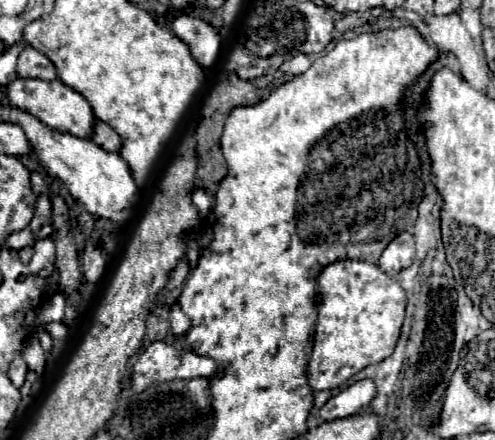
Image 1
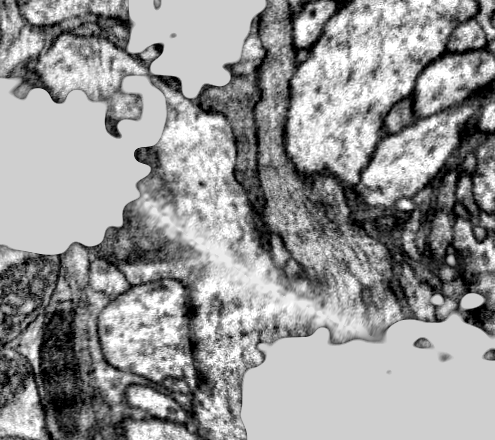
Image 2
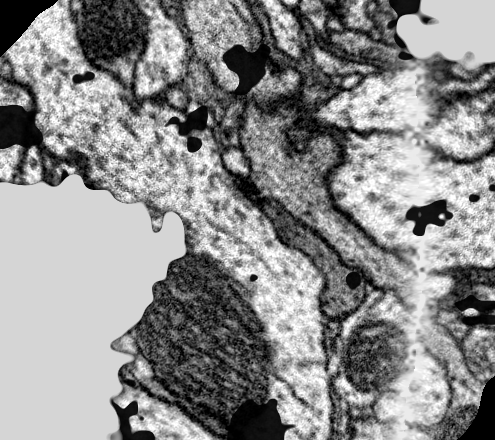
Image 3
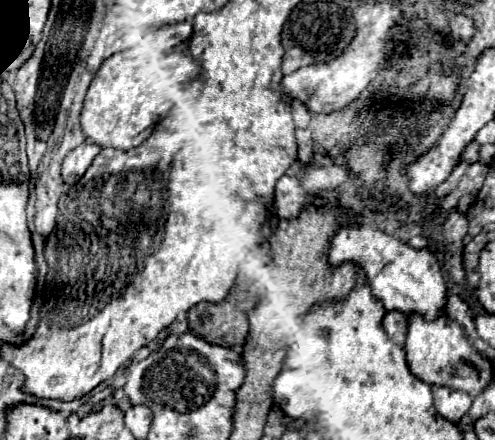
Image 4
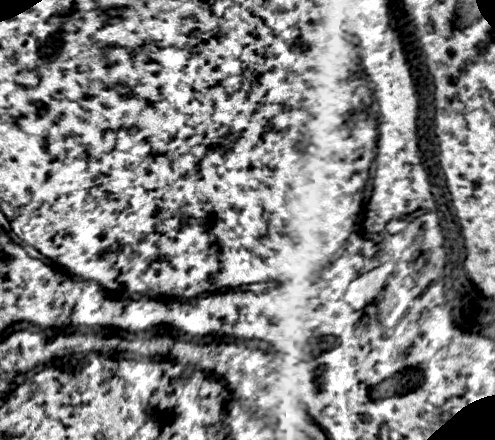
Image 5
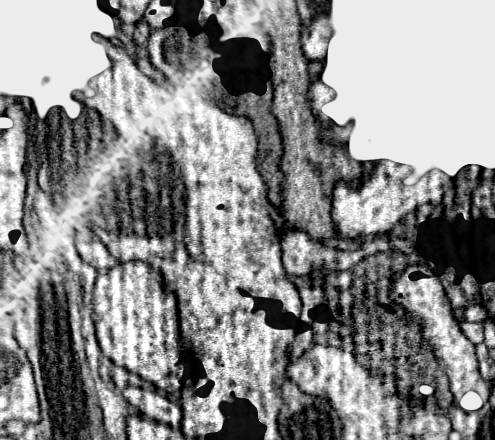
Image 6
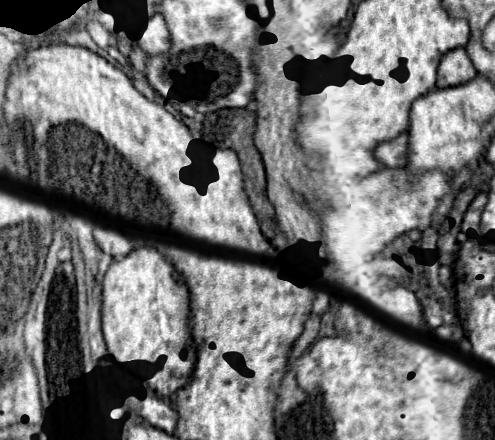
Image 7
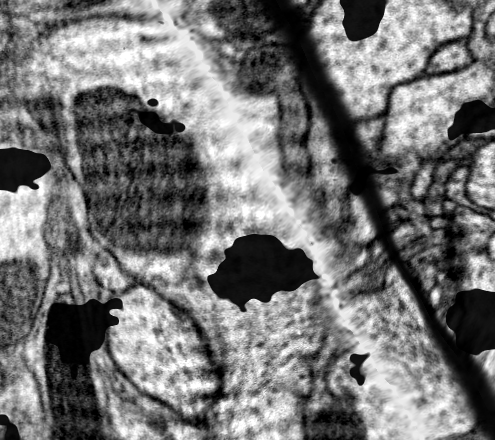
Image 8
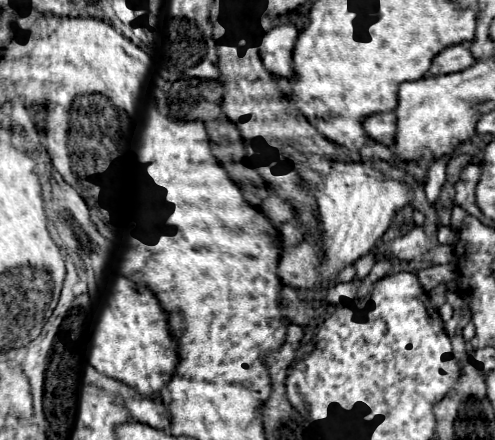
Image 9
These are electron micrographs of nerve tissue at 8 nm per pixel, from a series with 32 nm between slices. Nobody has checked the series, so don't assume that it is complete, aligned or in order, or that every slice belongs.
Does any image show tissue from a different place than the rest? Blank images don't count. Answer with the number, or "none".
5

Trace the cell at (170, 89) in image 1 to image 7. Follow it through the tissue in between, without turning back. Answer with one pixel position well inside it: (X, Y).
(394, 41)

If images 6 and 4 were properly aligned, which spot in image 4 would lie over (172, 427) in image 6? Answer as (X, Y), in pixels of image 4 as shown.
(187, 18)

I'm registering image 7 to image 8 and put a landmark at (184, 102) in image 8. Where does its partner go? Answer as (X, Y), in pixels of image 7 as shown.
(139, 140)

